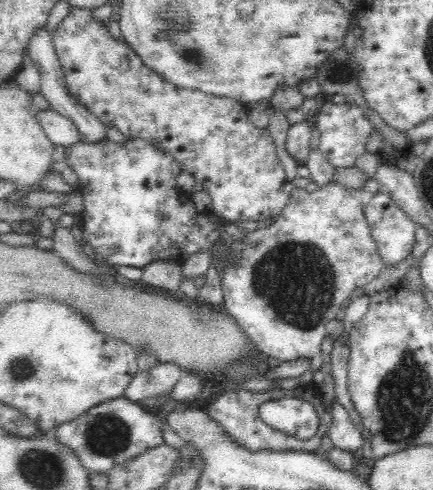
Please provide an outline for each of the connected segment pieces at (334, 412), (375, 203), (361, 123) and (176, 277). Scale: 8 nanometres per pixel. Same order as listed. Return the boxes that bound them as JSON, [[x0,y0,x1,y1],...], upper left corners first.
[[327,400,363,455],[364,190,416,267],[312,101,372,169],[139,260,182,295]]

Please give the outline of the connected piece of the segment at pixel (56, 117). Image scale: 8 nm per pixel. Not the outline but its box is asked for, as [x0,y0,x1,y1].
[37,109,80,148]

